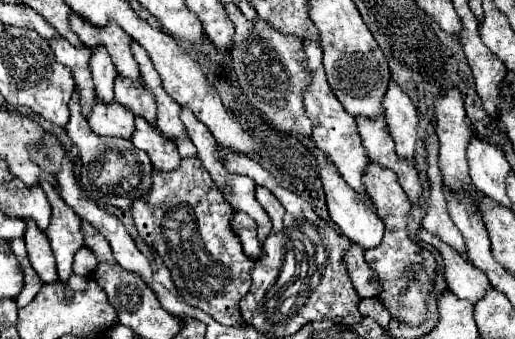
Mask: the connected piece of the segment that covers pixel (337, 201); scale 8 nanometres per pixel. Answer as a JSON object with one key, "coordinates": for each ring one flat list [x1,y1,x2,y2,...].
{"coordinates":[[312,138,306,140,306,144,310,144,312,154,318,158,320,178,322,178,322,184,324,184,324,192,326,192,326,200,328,200,328,214,330,214,332,222,336,222,338,228,342,230,342,234,348,236,362,250,376,248,380,244,380,240,382,240,382,234,384,234,382,220,378,216,374,216,374,212,370,212,370,208,366,208,366,204,362,204,362,200,358,200,358,196,354,196,354,190,342,180,342,176,338,176,338,172,334,172,334,168,330,168,330,162,322,160,322,152,318,152,314,148]]}

